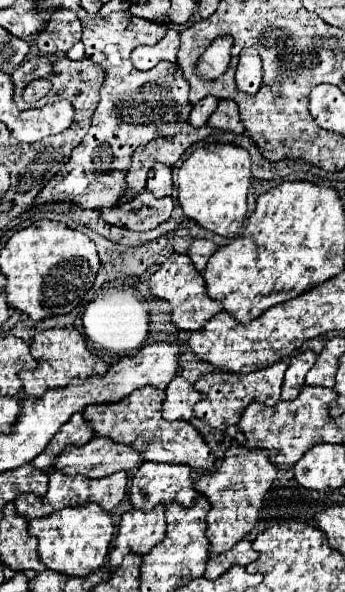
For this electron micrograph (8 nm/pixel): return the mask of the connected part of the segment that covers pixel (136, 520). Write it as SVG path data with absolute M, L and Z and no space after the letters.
M157 504L153 510L129 510L123 514L119 524L119 534L115 538L115 548L109 556L109 568L119 568L123 556L135 552L135 554L147 554L155 544L159 544L165 536L165 504Z

